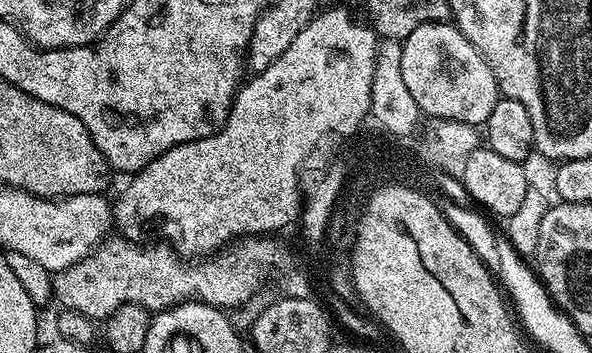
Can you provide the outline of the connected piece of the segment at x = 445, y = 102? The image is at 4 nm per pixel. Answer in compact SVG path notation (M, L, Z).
M432 21L415 27L401 42L403 83L426 118L484 126L491 107L499 100L497 80L483 55L449 21Z

